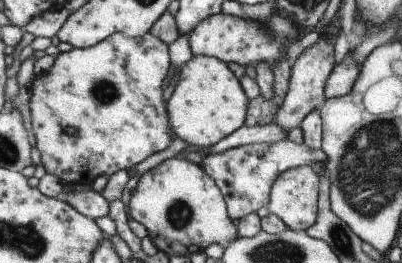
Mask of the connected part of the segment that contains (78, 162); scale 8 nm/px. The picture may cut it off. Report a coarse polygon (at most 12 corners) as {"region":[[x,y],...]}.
{"region":[[114,33],[30,84],[47,173],[91,184],[173,141],[167,44]]}

